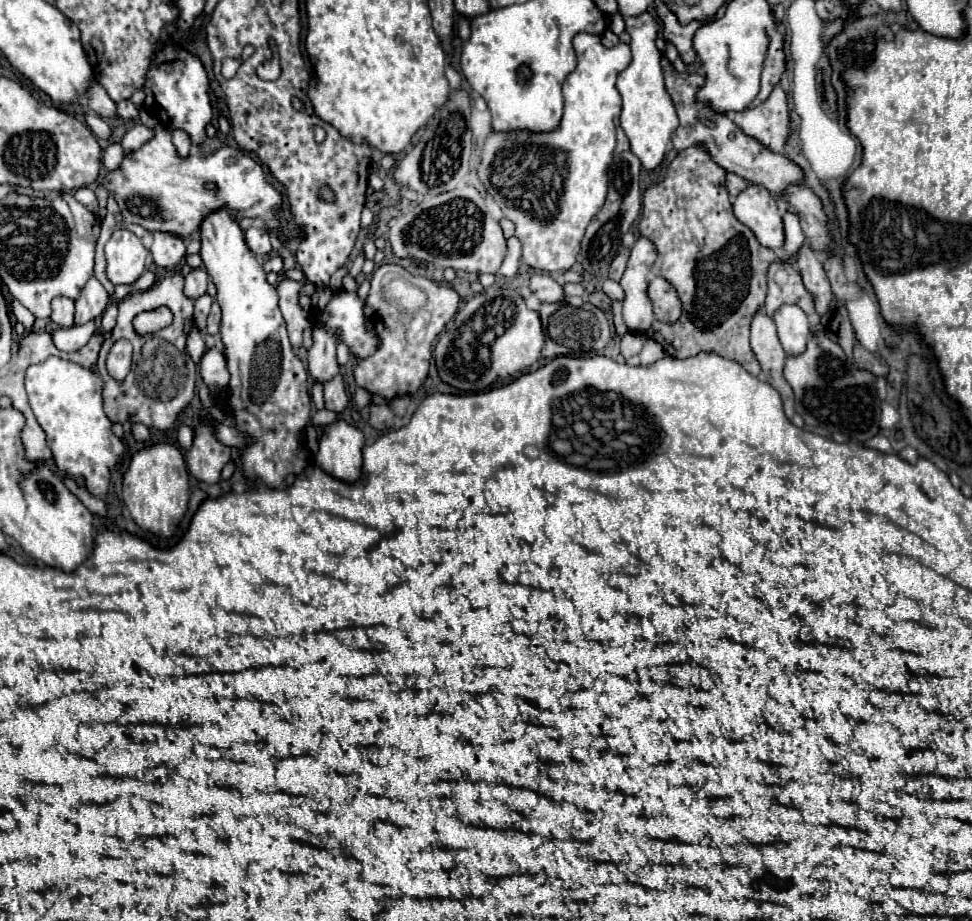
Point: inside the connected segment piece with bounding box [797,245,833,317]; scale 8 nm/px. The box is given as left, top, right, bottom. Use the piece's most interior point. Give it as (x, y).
(814, 278)

